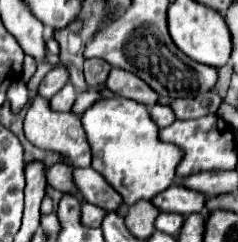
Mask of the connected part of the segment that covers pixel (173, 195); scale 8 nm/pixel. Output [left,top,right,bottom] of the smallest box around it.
[152,185,204,215]

